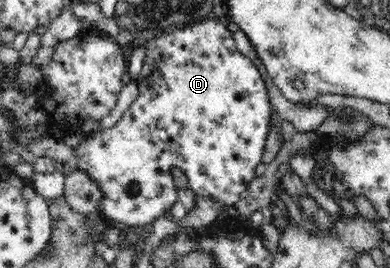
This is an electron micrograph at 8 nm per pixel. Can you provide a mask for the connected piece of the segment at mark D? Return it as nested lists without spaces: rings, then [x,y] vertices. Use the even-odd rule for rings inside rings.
[[[207,17],[207,19],[198,22],[193,26],[186,26],[184,29],[173,29],[171,33],[162,34],[160,37],[154,38],[149,44],[145,45],[146,58],[142,70],[135,80],[139,88],[139,96],[119,121],[110,128],[93,133],[92,136],[85,137],[85,141],[73,148],[73,161],[77,161],[76,167],[72,166],[70,170],[81,170],[89,174],[89,179],[97,184],[97,188],[101,188],[101,211],[105,217],[121,221],[129,227],[139,227],[139,225],[149,225],[153,223],[157,217],[161,217],[165,211],[170,211],[169,207],[179,200],[175,193],[174,185],[175,177],[173,169],[179,169],[183,173],[183,178],[189,183],[195,195],[203,197],[211,197],[226,207],[234,207],[235,203],[241,199],[241,194],[249,187],[251,180],[255,178],[255,167],[261,162],[263,157],[263,147],[267,141],[267,133],[271,126],[271,113],[274,108],[271,104],[270,91],[267,91],[267,84],[259,72],[259,68],[253,63],[253,60],[243,55],[233,40],[231,25],[227,25],[222,17]],[[129,185],[137,185],[137,195],[129,193]]]

